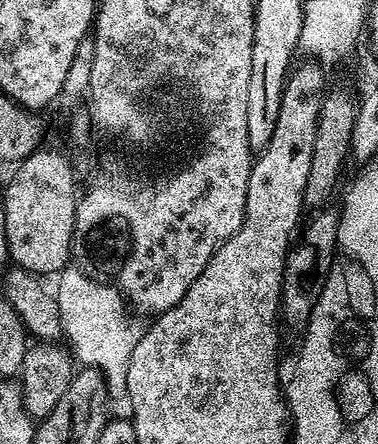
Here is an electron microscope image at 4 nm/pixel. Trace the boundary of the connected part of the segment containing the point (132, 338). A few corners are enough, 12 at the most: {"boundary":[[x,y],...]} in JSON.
{"boundary":[[66,266],[55,282],[68,350],[124,400],[142,324],[116,287]]}

